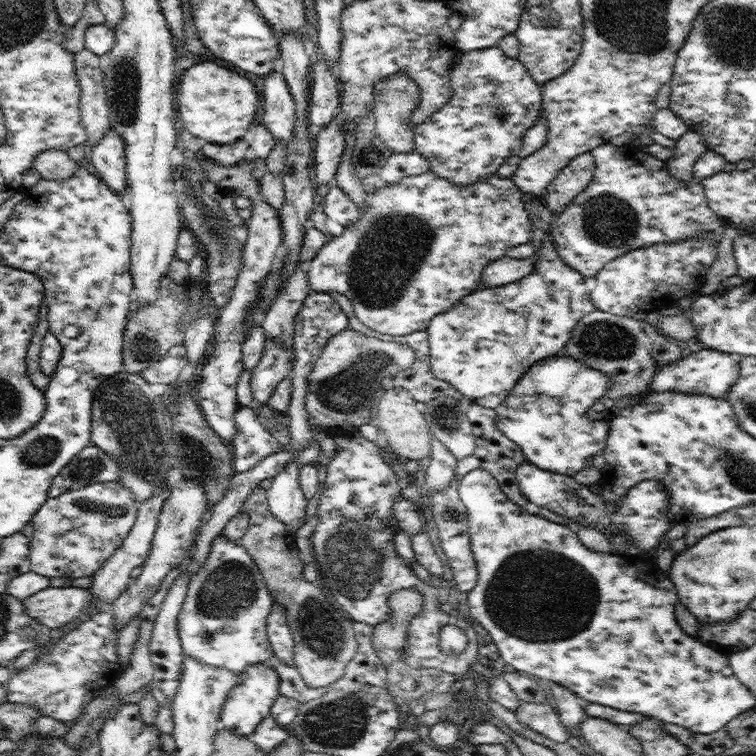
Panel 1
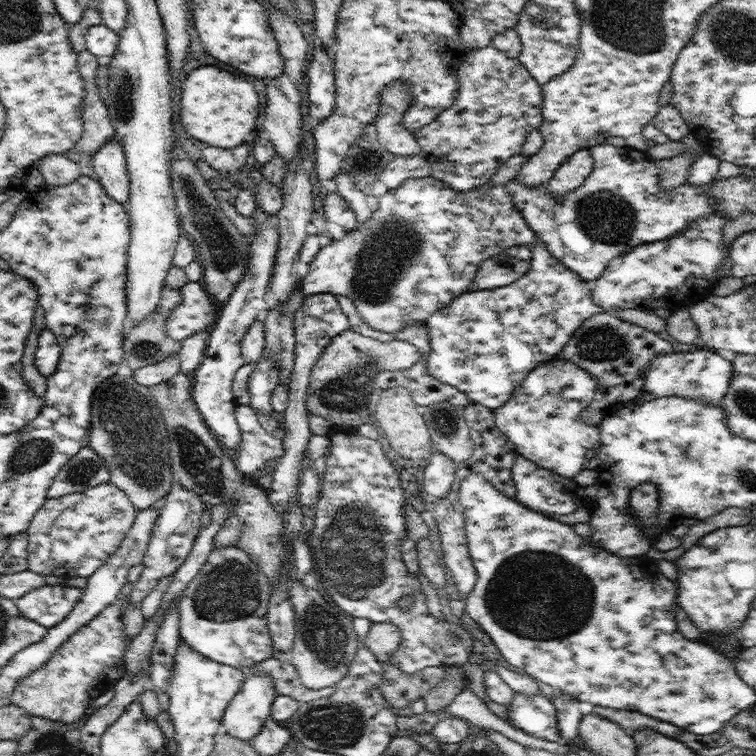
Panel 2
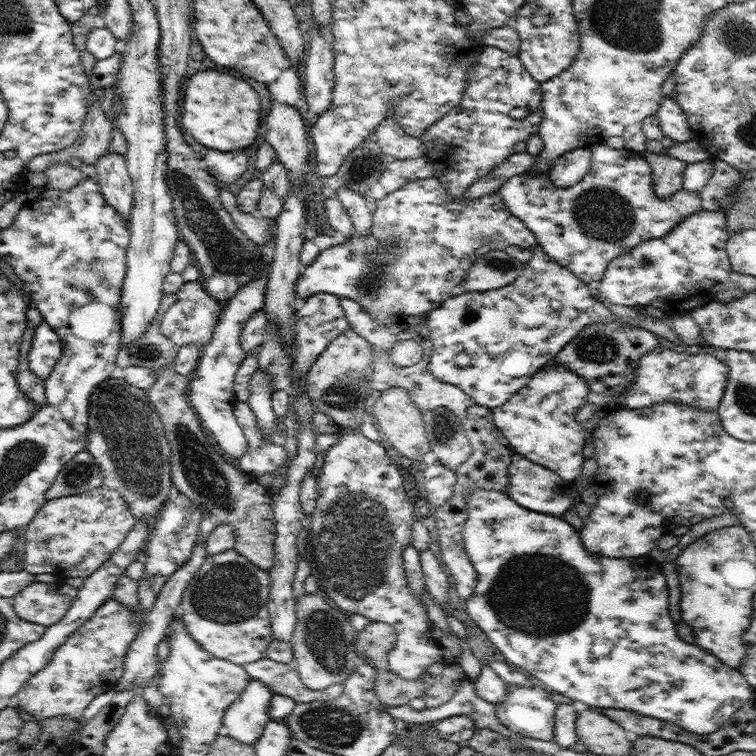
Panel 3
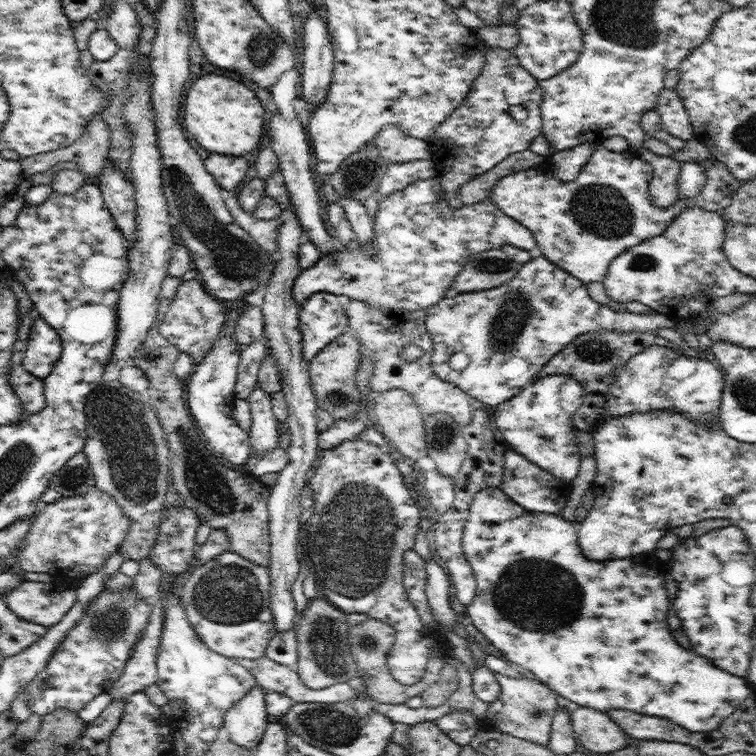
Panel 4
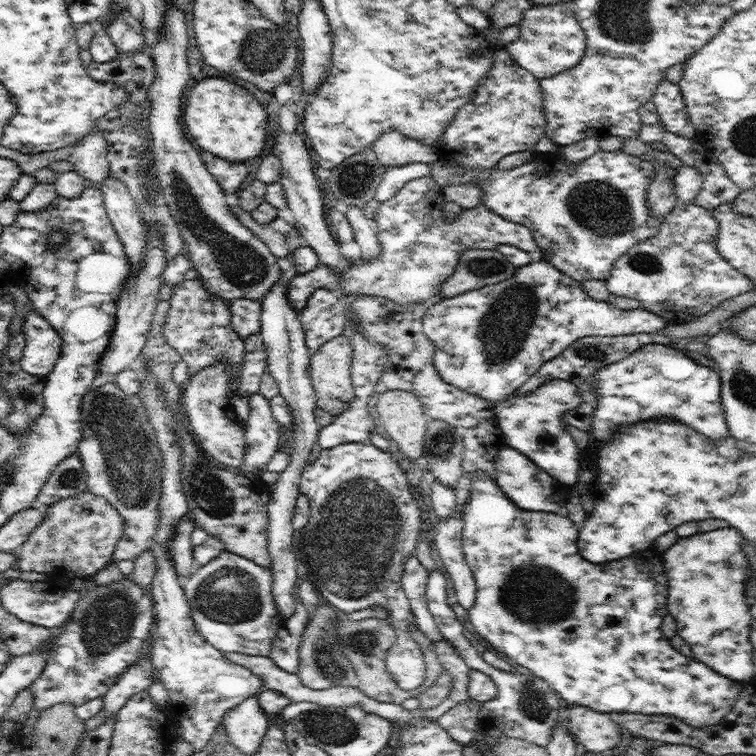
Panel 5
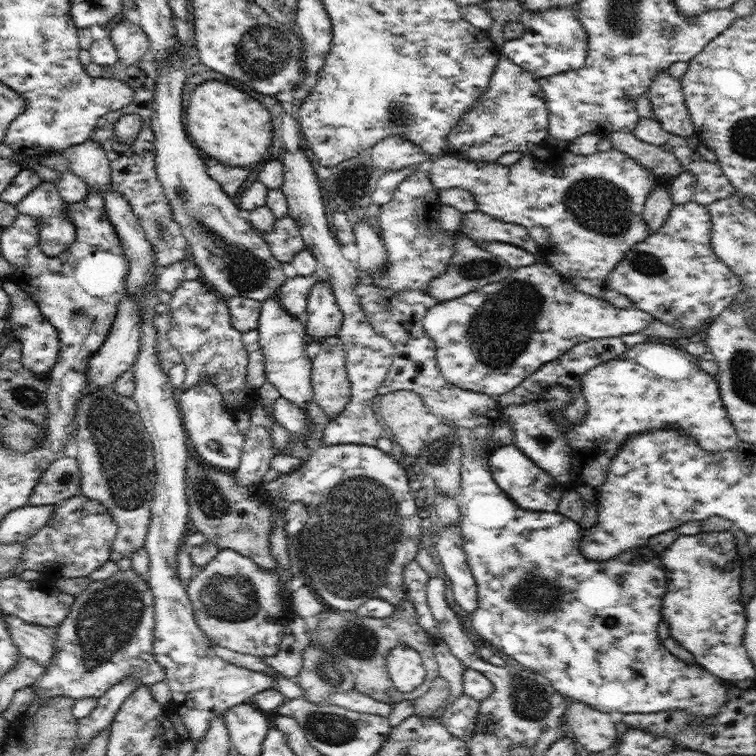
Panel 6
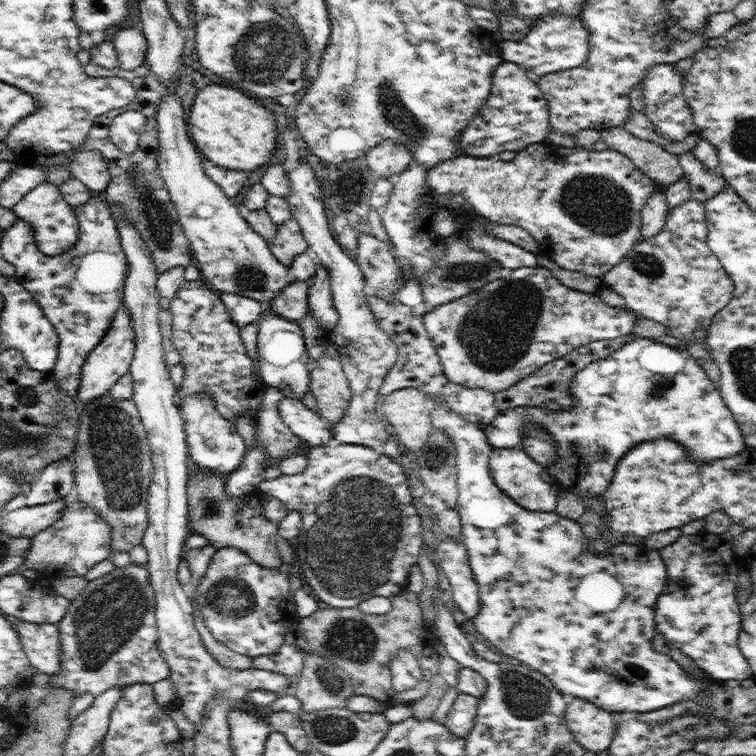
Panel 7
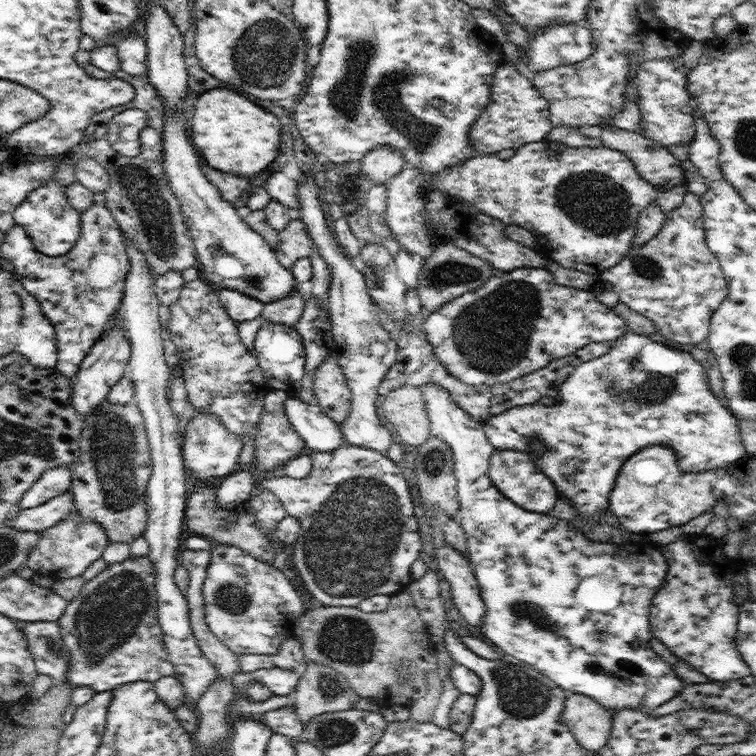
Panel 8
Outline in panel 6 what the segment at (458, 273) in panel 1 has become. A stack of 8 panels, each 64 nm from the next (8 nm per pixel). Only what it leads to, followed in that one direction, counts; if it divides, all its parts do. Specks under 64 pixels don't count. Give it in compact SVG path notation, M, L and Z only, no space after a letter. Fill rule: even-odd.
M418 164L412 175L401 180L392 199L380 207L377 220L381 227L380 238L388 253L388 266L384 274L372 280L372 284L382 288L390 287L394 294L416 289L428 294L428 284L438 273L446 271L446 267L452 262L454 239L458 233L466 235L478 246L496 241L516 245L533 255L540 253L538 244L524 226L496 220L494 216L488 216L480 210L464 213L458 232L444 232L438 224L438 213L441 209L439 192L431 184L427 171L427 165ZM316 272L310 276L296 276L294 278L287 278L286 282L280 286L277 291L278 302L280 306L296 316L300 320L306 319L306 300L310 294L310 289L314 287L318 279L326 279L329 281L328 276L318 276Z

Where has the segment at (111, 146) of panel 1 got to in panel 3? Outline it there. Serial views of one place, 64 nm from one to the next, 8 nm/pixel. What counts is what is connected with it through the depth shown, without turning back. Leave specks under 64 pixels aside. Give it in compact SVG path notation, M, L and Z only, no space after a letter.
M106 150L95 168L101 194L109 206L116 208L116 212L128 223L134 197L133 183L125 157L122 154Z

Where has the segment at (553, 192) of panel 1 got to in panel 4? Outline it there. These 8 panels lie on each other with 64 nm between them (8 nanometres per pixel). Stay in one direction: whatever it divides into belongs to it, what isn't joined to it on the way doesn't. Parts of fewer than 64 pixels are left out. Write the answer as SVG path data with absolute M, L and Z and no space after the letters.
M584 142L562 151L554 151L554 154L551 154L554 161L554 173L565 182L576 179L576 175L590 159L597 145L596 143Z

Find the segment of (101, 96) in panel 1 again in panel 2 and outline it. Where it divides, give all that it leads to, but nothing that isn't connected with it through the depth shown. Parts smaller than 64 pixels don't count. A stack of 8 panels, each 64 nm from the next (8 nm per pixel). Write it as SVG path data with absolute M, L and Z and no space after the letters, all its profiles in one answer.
M87 49L79 53L78 58L78 69L79 74L85 81L87 96L84 97L82 108L83 108L83 131L80 140L72 147L69 151L64 151L63 154L48 154L36 161L32 167L36 167L42 173L45 179L44 185L47 187L64 187L68 184L73 184L80 176L80 165L70 160L68 154L70 152L78 152L78 154L88 154L88 156L94 156L108 140L112 140L115 135L114 126L111 124L109 111L105 103L105 99L100 97L96 87L96 71L98 64L98 58L94 54L90 53Z

